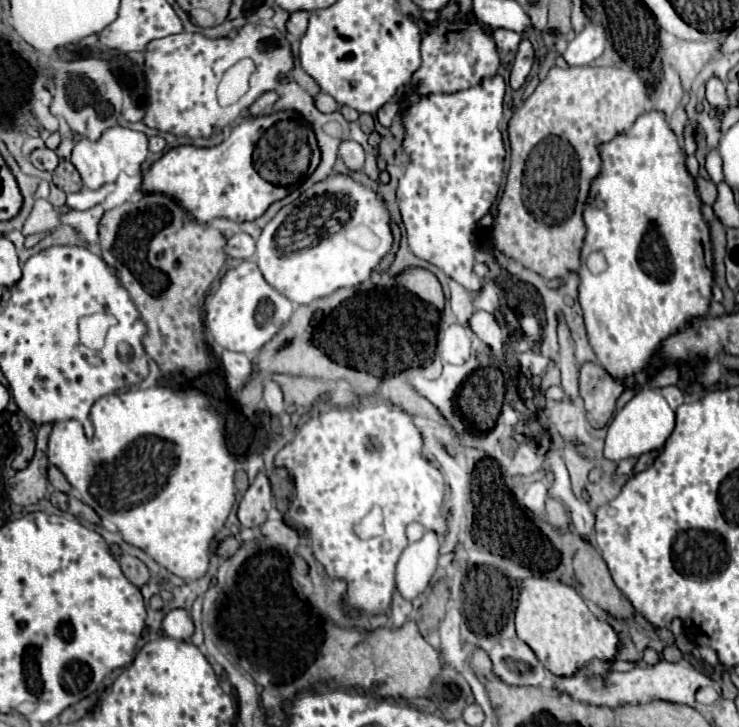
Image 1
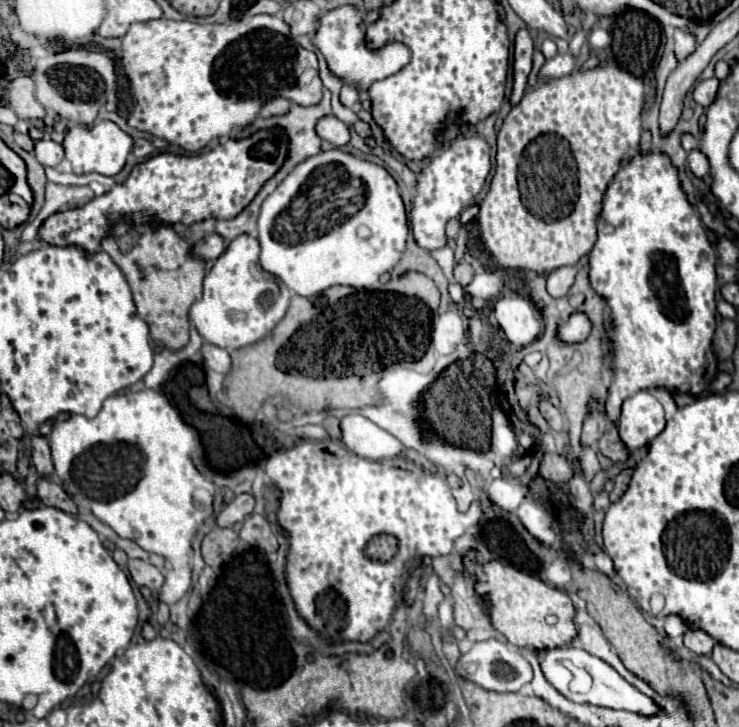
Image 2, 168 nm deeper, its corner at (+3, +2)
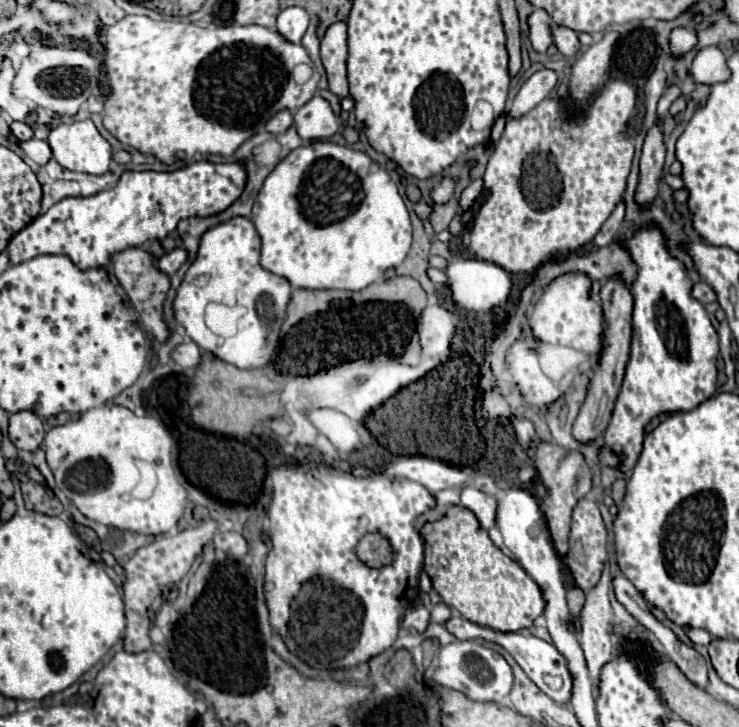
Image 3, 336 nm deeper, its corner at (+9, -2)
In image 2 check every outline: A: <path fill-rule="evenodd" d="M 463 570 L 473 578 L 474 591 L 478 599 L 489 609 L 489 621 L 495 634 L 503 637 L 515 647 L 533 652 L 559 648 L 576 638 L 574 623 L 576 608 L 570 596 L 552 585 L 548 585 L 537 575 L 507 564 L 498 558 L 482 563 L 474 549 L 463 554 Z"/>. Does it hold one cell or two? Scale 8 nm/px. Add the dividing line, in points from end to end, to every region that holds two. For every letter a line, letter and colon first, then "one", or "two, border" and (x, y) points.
A: one

